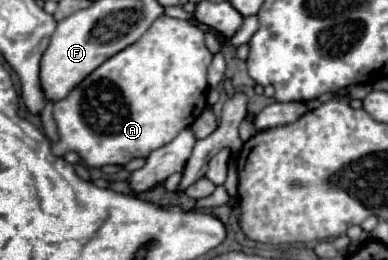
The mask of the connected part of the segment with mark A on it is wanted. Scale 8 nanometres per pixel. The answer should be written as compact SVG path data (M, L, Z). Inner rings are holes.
M161 16L149 30L119 54L111 56L97 70L93 70L81 84L77 84L67 98L53 104L53 118L57 124L59 140L55 150L77 152L87 166L101 168L107 164L127 164L133 158L145 158L149 152L171 142L185 126L191 126L193 120L207 106L207 66L211 64L211 52L205 46L205 34L185 20Z

